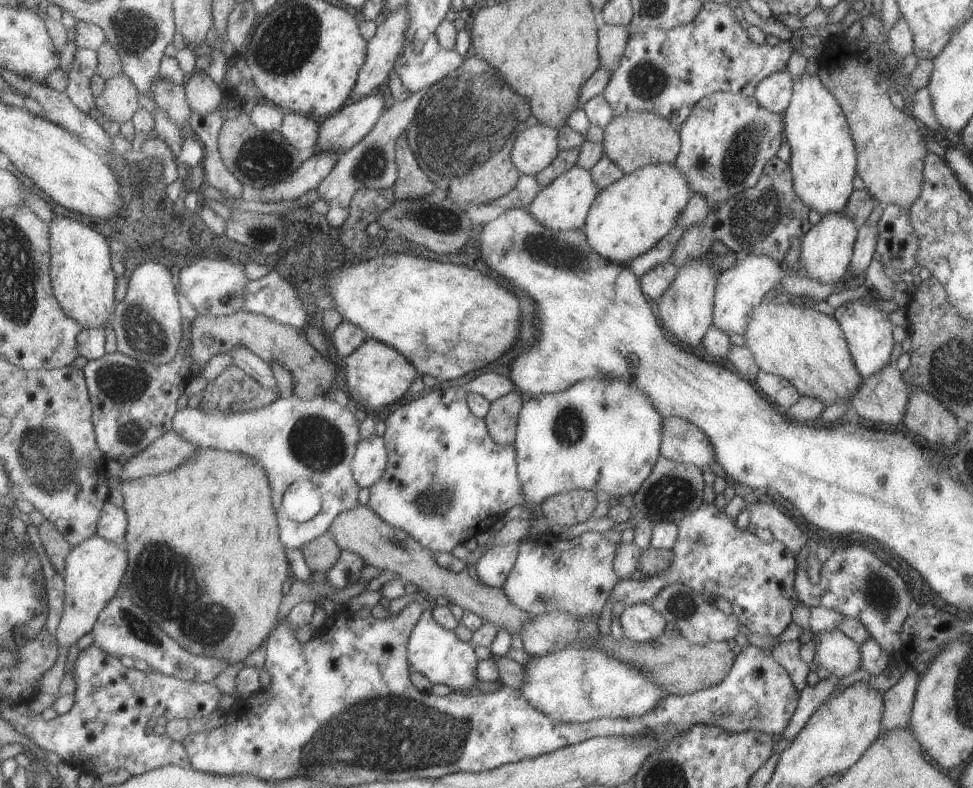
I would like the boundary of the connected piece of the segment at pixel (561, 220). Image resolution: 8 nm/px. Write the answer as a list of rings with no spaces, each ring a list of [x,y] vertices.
[[[577,165],[576,168],[562,174],[553,184],[546,187],[528,210],[540,224],[557,232],[585,230],[592,211],[592,204],[595,203],[601,191],[595,184],[592,172]]]

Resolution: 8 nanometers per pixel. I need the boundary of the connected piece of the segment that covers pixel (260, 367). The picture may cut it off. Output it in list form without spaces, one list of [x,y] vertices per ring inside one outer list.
[[[243,345],[232,348],[232,356],[234,356],[234,365],[255,377],[266,388],[276,388],[276,392],[280,392],[276,372],[265,358]]]

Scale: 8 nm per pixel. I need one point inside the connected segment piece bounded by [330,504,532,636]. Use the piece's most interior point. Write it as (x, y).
(385, 546)

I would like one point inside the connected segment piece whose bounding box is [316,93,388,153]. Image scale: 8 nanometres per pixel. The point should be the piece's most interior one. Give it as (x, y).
(342, 132)

